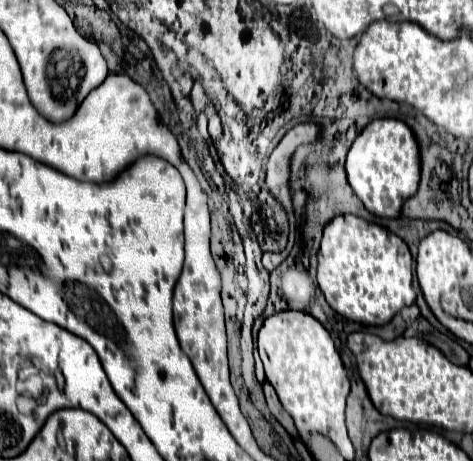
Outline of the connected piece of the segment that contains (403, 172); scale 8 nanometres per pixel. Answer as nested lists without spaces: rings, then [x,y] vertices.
[[[376,119],[368,123],[348,151],[346,175],[350,187],[354,189],[354,193],[360,197],[360,201],[370,213],[374,213],[376,217],[390,217],[390,219],[398,217],[402,203],[408,197],[412,197],[412,193],[416,193],[416,185],[420,183],[420,155],[410,127],[398,119]]]

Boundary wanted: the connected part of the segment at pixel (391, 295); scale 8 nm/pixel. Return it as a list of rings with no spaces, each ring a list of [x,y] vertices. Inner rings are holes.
[[[338,215],[324,227],[318,251],[318,285],[336,313],[368,325],[384,325],[402,307],[416,301],[408,245],[398,235],[356,215]]]

